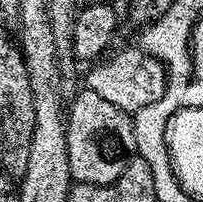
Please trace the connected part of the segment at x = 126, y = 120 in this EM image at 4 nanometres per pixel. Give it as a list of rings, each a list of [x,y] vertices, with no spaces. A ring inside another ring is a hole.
[[[83,87],[75,98],[70,98],[67,118],[67,150],[71,156],[71,176],[81,185],[114,186],[121,171],[136,156],[132,114],[121,107],[113,107],[101,99],[97,91]]]

